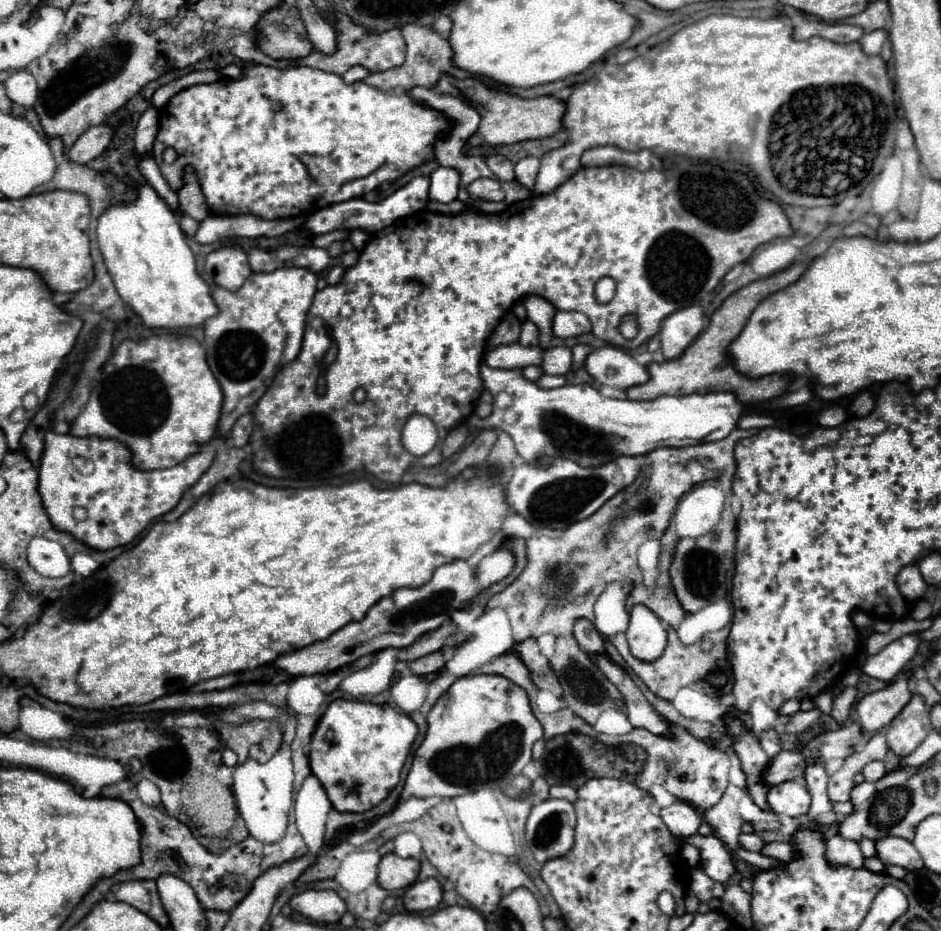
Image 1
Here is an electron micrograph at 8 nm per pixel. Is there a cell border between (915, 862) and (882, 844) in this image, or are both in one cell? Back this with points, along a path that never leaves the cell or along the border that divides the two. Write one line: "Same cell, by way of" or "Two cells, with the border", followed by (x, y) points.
Same cell, by way of (906, 848)

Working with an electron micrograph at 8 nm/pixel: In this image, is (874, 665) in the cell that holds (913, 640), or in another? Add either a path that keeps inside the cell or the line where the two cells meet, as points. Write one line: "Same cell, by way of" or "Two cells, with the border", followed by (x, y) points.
Same cell, by way of (892, 664), (875, 666)

